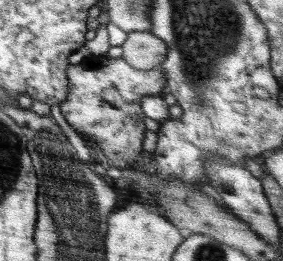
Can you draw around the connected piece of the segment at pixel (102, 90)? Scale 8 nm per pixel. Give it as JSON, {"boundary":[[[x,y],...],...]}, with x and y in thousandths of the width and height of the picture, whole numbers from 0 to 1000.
{"boundary":[[[314,211],[279,245],[237,245],[237,299],[244,349],[237,349],[237,379],[212,402],[212,421],[244,479],[304,544],[343,548],[410,644],[449,644],[449,632],[470,632],[477,617],[495,613],[509,590],[505,536],[516,506],[498,372],[572,364],[572,337],[590,314],[576,264],[555,253],[527,268],[498,268],[456,249],[428,215]]]}

